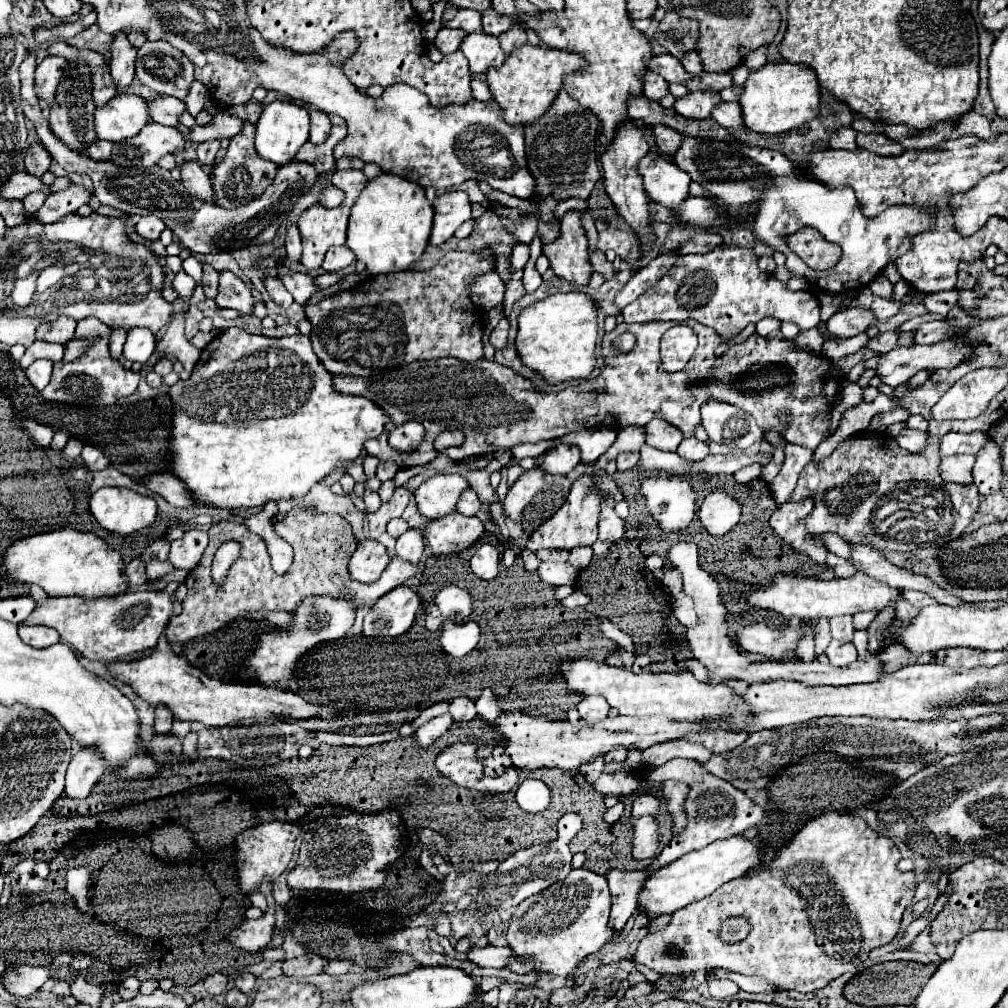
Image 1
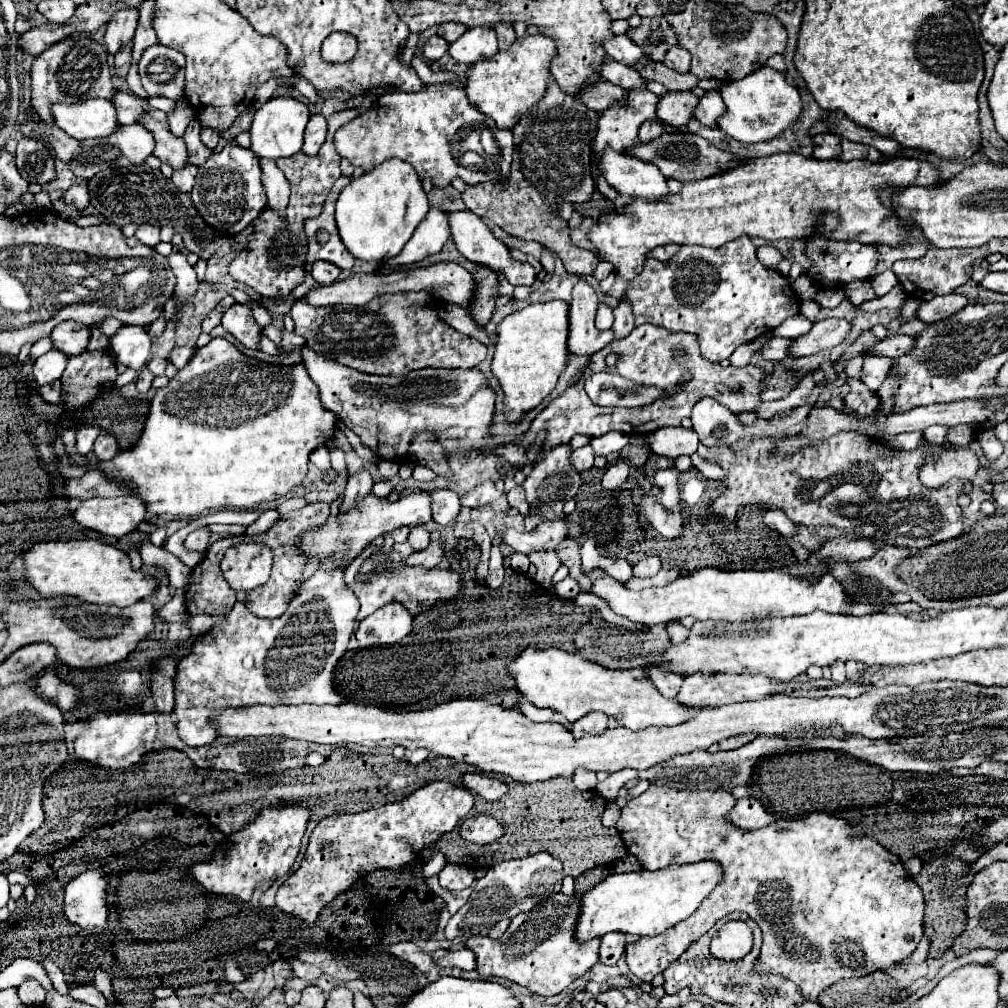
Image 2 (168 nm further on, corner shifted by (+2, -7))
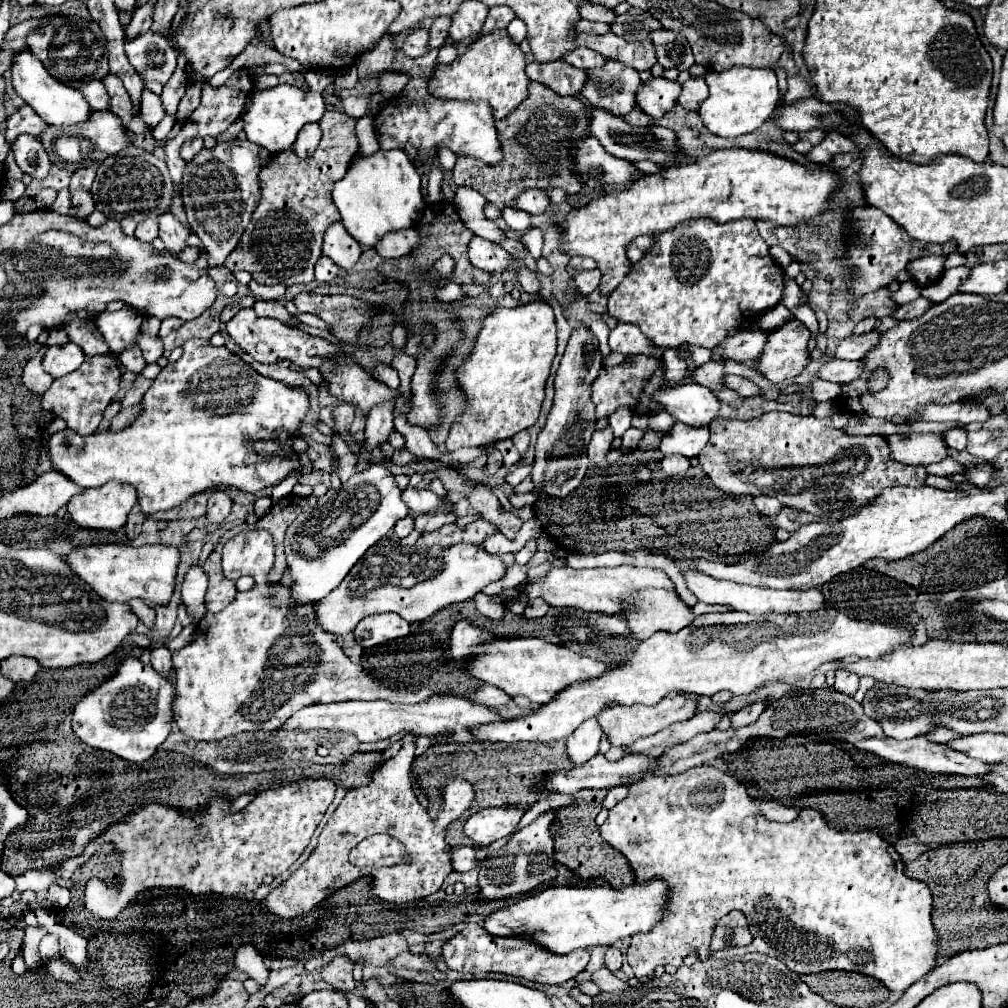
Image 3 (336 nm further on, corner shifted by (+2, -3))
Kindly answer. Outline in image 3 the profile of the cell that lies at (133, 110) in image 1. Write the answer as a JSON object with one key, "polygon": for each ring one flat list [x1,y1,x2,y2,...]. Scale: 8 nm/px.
{"polygon":[[26,48,22,52,18,52,14,58,12,58,12,86,14,90,18,92,18,96,22,96,22,100,36,110,36,114,46,122,46,124,52,124,56,128,66,128,66,126,78,126,80,122,86,122,88,120,88,114,90,114,90,106,88,102,84,102,84,96,62,84,60,80,56,80,54,76,48,74,48,70,42,66,42,62]]}

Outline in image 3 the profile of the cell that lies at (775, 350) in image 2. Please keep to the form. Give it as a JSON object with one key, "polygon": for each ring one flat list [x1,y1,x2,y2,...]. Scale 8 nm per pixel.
{"polygon":[[738,330,732,332,722,344,712,348,712,360,714,362,726,362,734,360,740,364,754,362,756,356,760,356,760,350,764,348,766,334,762,330,750,332,750,330]]}

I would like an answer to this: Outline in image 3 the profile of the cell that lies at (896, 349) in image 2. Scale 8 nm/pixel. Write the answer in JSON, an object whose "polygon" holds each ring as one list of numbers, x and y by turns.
{"polygon":[[868,332,868,334,860,334,860,336,852,334,838,344,834,356,842,358,842,360,860,360,868,352,868,348,876,344,878,336,880,336,878,332]]}

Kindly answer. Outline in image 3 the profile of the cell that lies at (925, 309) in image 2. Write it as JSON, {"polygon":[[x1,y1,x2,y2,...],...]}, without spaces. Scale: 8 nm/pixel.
{"polygon":[[920,296,920,298,916,298,914,302,908,302,908,304,898,306,898,308,892,312,892,316,894,316,896,320,912,320,912,318,922,316,930,306,932,306,932,304,930,304,926,298]]}

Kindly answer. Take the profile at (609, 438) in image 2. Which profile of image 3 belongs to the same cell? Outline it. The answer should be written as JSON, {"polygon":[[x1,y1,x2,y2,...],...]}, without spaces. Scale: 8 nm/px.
{"polygon":[[616,408,616,412,612,412,610,416,612,418,608,418,608,420,610,420,610,428,614,430,614,436,622,436,630,428,632,412,628,412,626,408]]}

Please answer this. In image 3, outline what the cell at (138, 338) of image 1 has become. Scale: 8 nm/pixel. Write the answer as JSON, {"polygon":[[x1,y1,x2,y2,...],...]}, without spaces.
{"polygon":[[124,306,118,312,102,312,94,318,96,328,104,336,104,340,112,346,112,350,120,352,124,346,136,344,136,338,140,334,142,314,136,308]]}

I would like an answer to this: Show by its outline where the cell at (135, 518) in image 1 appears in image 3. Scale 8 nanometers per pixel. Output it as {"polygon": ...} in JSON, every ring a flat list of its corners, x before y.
{"polygon":[[124,482,88,488,68,502,68,514,82,528,120,530,136,504,136,490]]}

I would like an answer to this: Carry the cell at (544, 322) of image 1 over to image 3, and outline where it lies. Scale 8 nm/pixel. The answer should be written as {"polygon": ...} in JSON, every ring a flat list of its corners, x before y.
{"polygon":[[546,302,516,308,496,308,484,320,478,338,456,372,456,384,466,400,446,438,450,452,466,446,492,446,534,426,544,402,544,384,556,354,554,312]]}

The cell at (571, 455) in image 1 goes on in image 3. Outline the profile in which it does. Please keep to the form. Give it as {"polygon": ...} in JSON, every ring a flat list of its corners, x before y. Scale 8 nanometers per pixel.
{"polygon":[[606,426,604,430,596,430,592,434,592,440,588,446,588,458,592,462,602,462,612,448,612,440,614,440,614,434,612,434,610,426]]}

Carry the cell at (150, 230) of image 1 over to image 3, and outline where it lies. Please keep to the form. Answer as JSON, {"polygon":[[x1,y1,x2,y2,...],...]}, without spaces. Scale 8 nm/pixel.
{"polygon":[[148,218,148,220,140,222,140,224,136,226,134,236,136,236,138,240,142,240,142,242,152,242,152,240,158,236,158,220,156,220,156,218]]}

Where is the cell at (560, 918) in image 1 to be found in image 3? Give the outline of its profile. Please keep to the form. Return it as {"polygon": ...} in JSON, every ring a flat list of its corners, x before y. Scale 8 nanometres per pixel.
{"polygon":[[468,924,450,942,442,946,442,958,450,970,458,972,502,972,510,976,518,976,524,980,540,982,540,984,564,984,576,978,590,960,586,950,576,950,572,954,556,956,544,954,544,950,536,950,536,946,528,946,528,942,516,942,516,938,492,938,480,924]]}

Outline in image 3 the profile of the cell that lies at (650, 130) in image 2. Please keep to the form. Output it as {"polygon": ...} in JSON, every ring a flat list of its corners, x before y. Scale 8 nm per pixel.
{"polygon":[[634,108,632,112,628,112,628,114,624,116,624,120,626,120,630,126,648,126,652,118,648,118,646,114,642,114,640,108]]}

